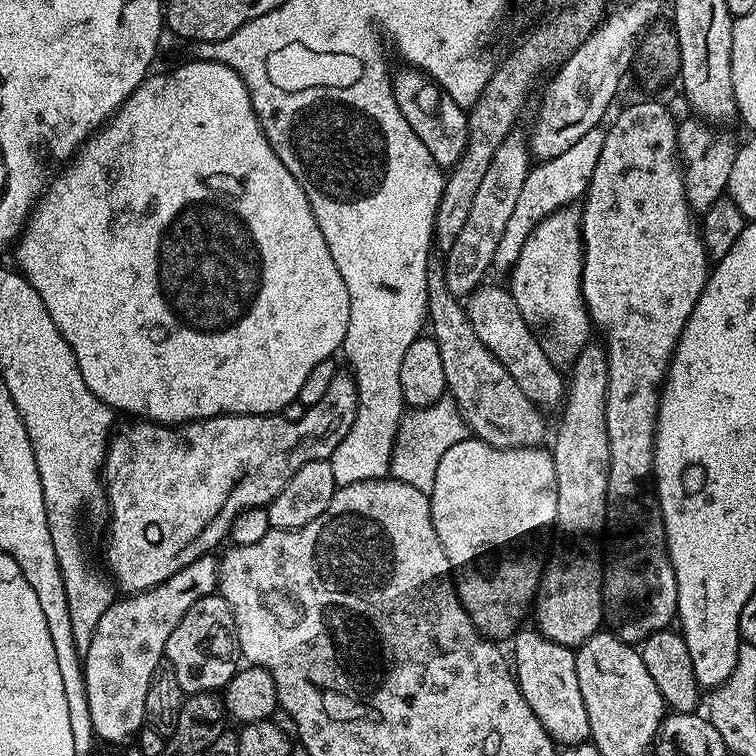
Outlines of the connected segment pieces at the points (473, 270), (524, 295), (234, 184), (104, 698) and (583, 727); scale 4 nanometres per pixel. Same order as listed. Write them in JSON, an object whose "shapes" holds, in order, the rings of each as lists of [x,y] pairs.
{"shapes":[[[[513,130],[509,133],[508,137],[502,142],[502,146],[498,146],[498,150],[494,150],[494,158],[490,158],[490,167],[486,169],[486,175],[478,186],[466,223],[462,226],[458,239],[454,241],[454,246],[450,248],[443,259],[446,282],[453,296],[467,298],[485,283],[486,277],[484,275],[487,274],[488,267],[495,262],[496,251],[499,250],[500,243],[504,240],[504,235],[509,235],[514,206],[518,206],[518,198],[522,194],[522,186],[526,186],[528,174],[533,164],[534,157],[528,147],[528,136],[525,133],[520,133],[520,130]]],[[[575,207],[559,208],[552,216],[547,216],[538,227],[532,229],[529,236],[523,237],[520,253],[516,256],[516,265],[512,268],[512,284],[510,291],[514,302],[518,302],[518,310],[525,320],[537,325],[549,324],[556,335],[558,343],[564,347],[568,358],[575,358],[589,343],[588,331],[593,331],[594,325],[588,316],[588,307],[584,305],[582,294],[582,266],[584,265],[584,238],[582,235],[582,216]]],[[[192,58],[189,64],[180,64],[177,68],[172,68],[169,72],[150,74],[126,98],[126,102],[121,108],[116,109],[115,114],[107,124],[88,137],[86,143],[71,157],[70,165],[60,177],[53,179],[49,183],[46,194],[41,196],[32,215],[29,216],[24,231],[18,237],[15,245],[16,260],[19,271],[28,279],[30,286],[38,290],[38,298],[50,310],[50,318],[54,318],[54,326],[66,338],[66,342],[71,346],[74,358],[78,362],[78,370],[82,370],[82,378],[86,386],[102,402],[106,402],[117,413],[128,412],[129,417],[152,420],[156,424],[187,424],[189,420],[205,420],[211,416],[266,416],[269,414],[283,413],[284,407],[290,402],[294,402],[300,395],[302,385],[306,383],[306,378],[310,375],[310,370],[318,366],[318,362],[331,360],[341,351],[344,339],[346,338],[346,326],[350,322],[350,294],[346,294],[346,282],[342,282],[342,274],[338,274],[338,266],[334,266],[334,258],[330,258],[330,250],[326,246],[326,238],[322,238],[322,230],[318,230],[318,222],[310,210],[310,202],[298,186],[294,174],[282,166],[282,158],[274,154],[266,134],[256,117],[256,111],[252,105],[250,94],[242,82],[242,78],[230,66],[219,64],[217,60],[202,60]]],[[[209,554],[194,558],[190,566],[182,566],[178,574],[170,574],[158,586],[113,599],[98,622],[98,630],[94,630],[94,638],[90,638],[90,650],[82,653],[84,693],[97,741],[124,744],[131,736],[139,737],[140,729],[145,727],[146,690],[150,690],[150,678],[162,663],[164,647],[170,634],[174,634],[174,626],[182,622],[182,614],[194,602],[213,595],[219,582],[217,557]]],[[[528,627],[517,631],[516,635],[511,637],[510,640],[513,656],[511,656],[511,659],[514,661],[516,685],[520,687],[522,698],[526,698],[526,706],[530,706],[530,710],[534,710],[538,722],[542,722],[546,734],[557,745],[571,746],[589,743],[590,718],[586,715],[586,702],[582,702],[582,689],[578,687],[575,651],[562,646],[558,642],[550,642],[550,638],[546,638],[535,627]]]]}

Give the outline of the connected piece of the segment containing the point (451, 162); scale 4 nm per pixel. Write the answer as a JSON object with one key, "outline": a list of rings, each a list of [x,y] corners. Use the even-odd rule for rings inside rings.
{"outline":[[[404,66],[400,73],[392,76],[392,93],[402,110],[402,118],[418,134],[422,146],[430,150],[430,158],[441,170],[451,170],[462,158],[468,145],[468,112],[458,106],[454,98],[441,92],[439,84],[423,70]]]}

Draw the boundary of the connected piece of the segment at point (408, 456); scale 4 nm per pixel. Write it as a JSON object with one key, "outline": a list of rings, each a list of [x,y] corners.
{"outline":[[[451,398],[439,400],[425,408],[405,411],[400,419],[388,467],[391,479],[406,482],[406,486],[414,486],[414,490],[431,494],[434,490],[434,474],[438,474],[438,462],[442,462],[450,446],[458,446],[458,442],[465,440],[468,435],[468,425]]]}

